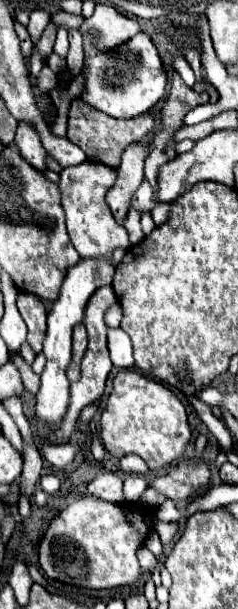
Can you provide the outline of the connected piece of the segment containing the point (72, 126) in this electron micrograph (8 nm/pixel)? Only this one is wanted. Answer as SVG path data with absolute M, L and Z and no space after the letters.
M76 97L70 103L68 133L66 133L66 137L74 145L78 145L86 153L86 157L90 161L104 163L104 165L108 165L112 169L118 169L120 167L120 155L126 149L126 145L152 135L154 133L154 125L156 125L156 119L150 113L142 113L142 115L130 119L130 121L120 121L120 119L106 117L104 113L100 113L98 109L92 109L92 105L88 105L80 97Z

